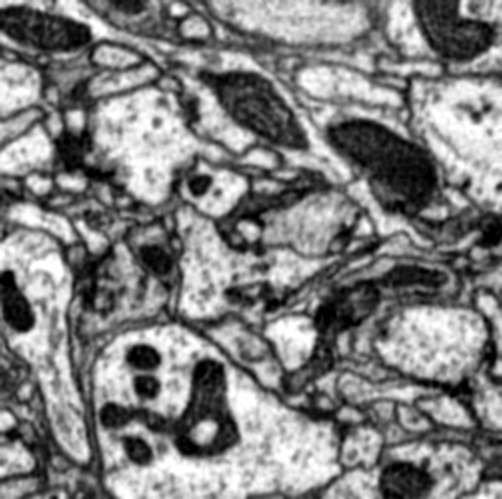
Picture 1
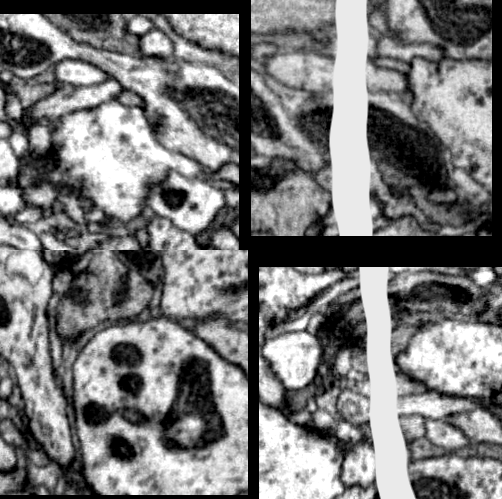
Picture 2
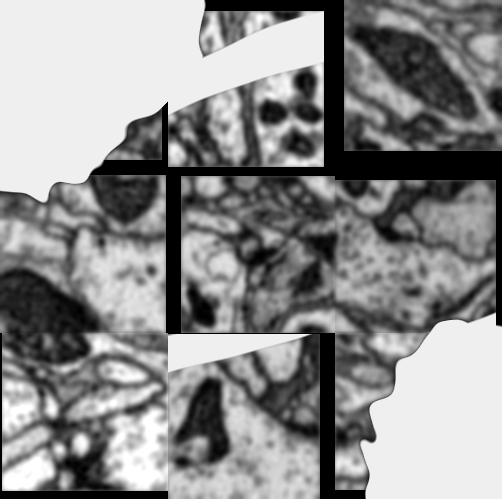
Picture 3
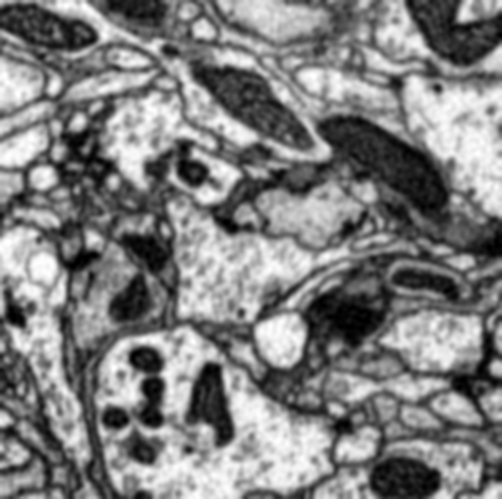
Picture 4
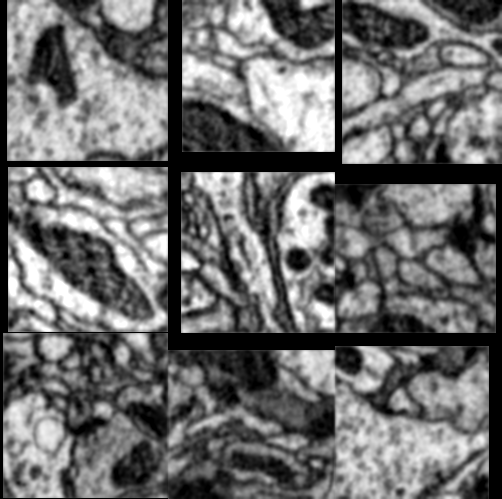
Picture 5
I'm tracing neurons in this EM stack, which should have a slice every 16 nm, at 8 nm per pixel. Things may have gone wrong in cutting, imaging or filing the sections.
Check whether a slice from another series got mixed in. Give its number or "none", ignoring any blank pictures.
none

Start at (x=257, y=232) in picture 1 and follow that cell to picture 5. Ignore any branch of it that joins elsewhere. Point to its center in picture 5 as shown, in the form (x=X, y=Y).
(x=399, y=402)

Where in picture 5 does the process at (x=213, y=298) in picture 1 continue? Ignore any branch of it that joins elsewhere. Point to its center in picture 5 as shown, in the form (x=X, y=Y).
(x=381, y=458)

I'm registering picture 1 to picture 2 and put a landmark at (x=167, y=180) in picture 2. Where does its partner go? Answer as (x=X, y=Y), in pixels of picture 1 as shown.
(x=193, y=165)

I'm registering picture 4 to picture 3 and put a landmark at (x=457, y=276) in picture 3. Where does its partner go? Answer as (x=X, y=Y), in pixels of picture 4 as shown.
(x=291, y=265)

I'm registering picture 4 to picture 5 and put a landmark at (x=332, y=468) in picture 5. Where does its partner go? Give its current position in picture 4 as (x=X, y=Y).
(x=501, y=287)

